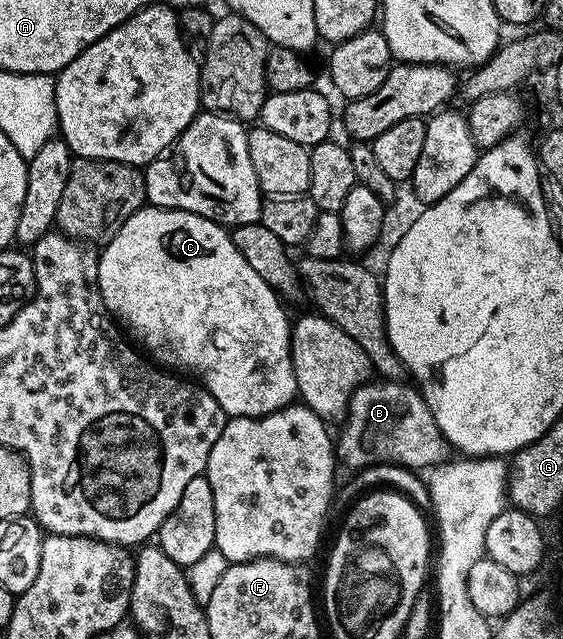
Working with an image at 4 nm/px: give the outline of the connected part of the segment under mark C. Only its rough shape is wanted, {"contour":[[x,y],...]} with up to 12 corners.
{"contour":[[148,203],[104,306],[229,418],[297,400],[290,317],[229,230]]}

